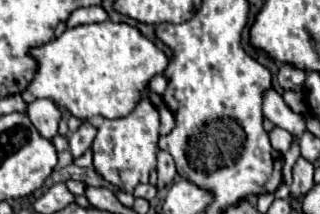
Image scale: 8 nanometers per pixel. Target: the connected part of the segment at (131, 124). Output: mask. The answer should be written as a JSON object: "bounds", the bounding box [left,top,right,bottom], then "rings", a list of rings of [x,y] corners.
{"bounds":[92,99,160,193],"rings":[[[148,99],[138,101],[136,109],[128,117],[104,119],[102,125],[98,127],[92,145],[96,171],[106,181],[128,193],[132,193],[138,183],[148,183],[148,173],[156,169],[156,153],[158,153],[158,137],[160,137],[158,125],[160,125],[160,115]]]}

